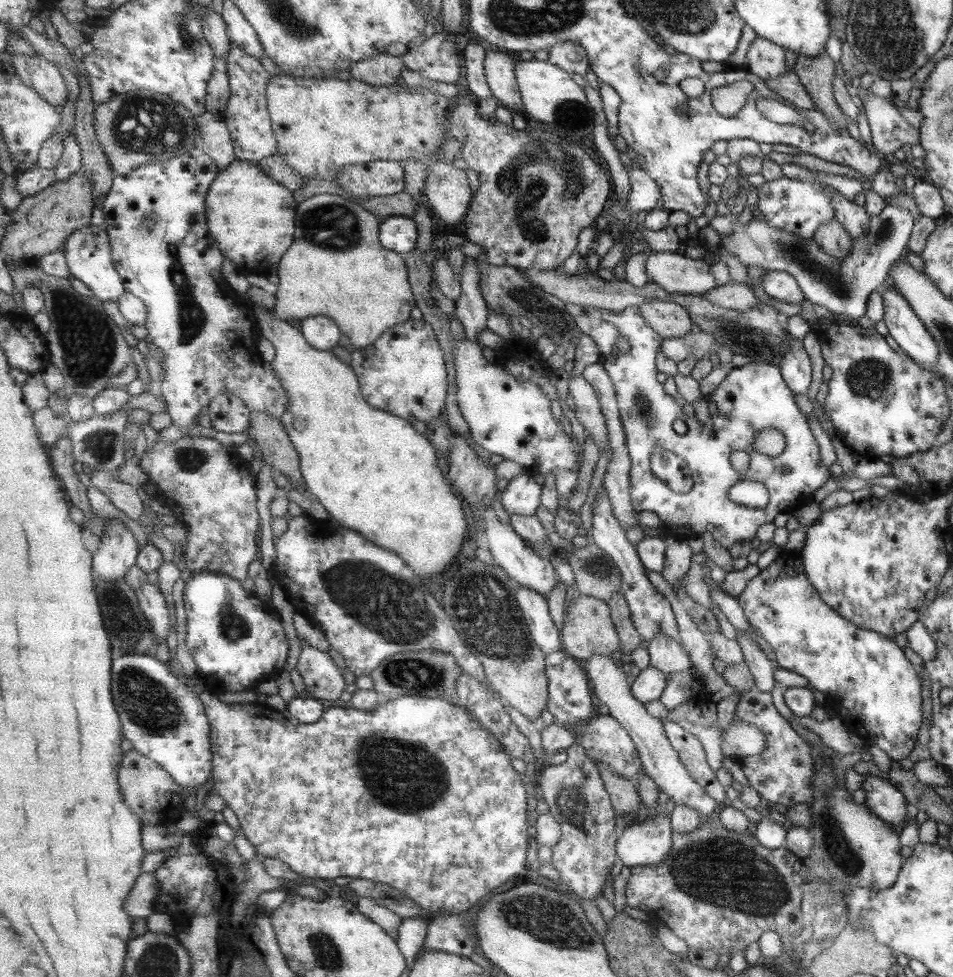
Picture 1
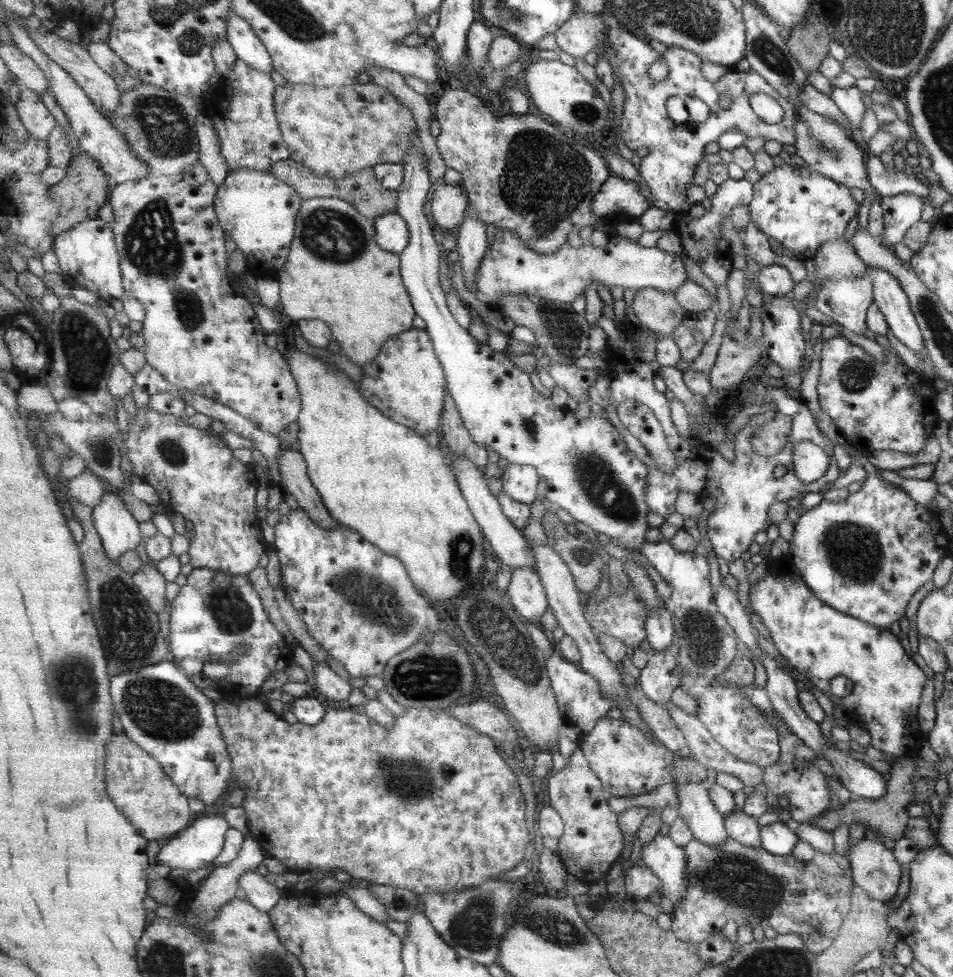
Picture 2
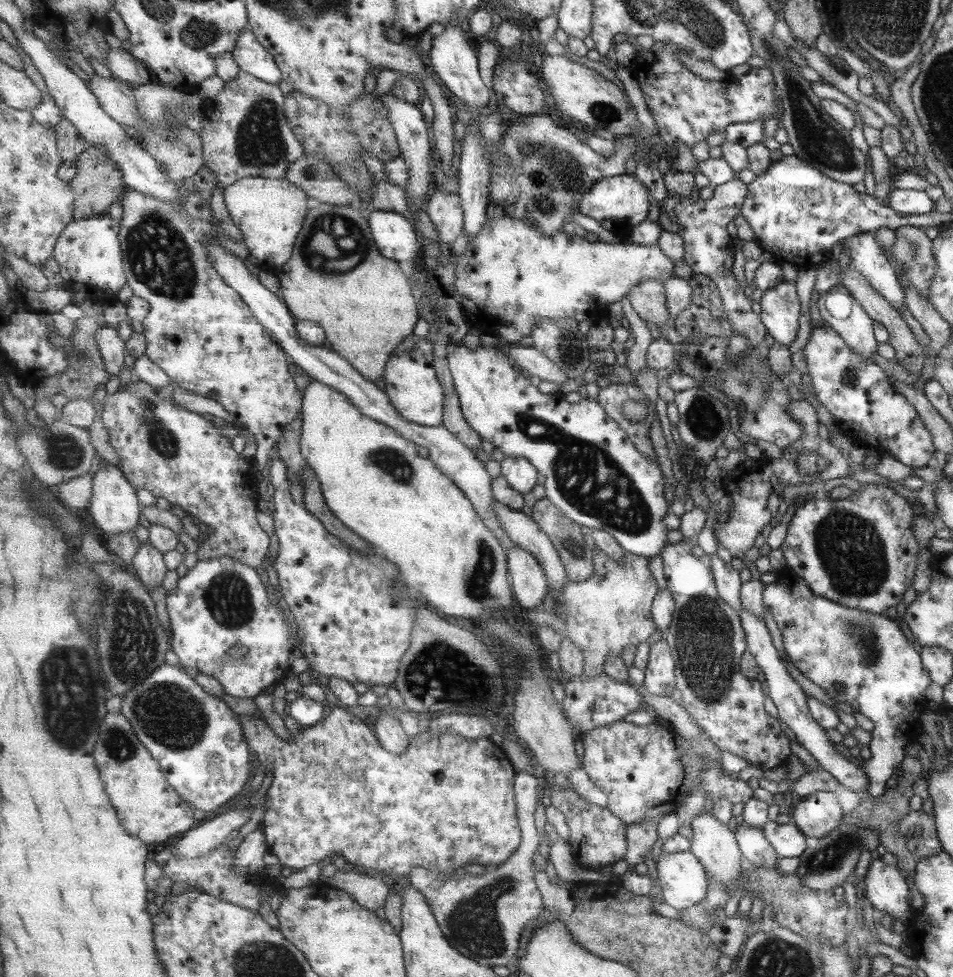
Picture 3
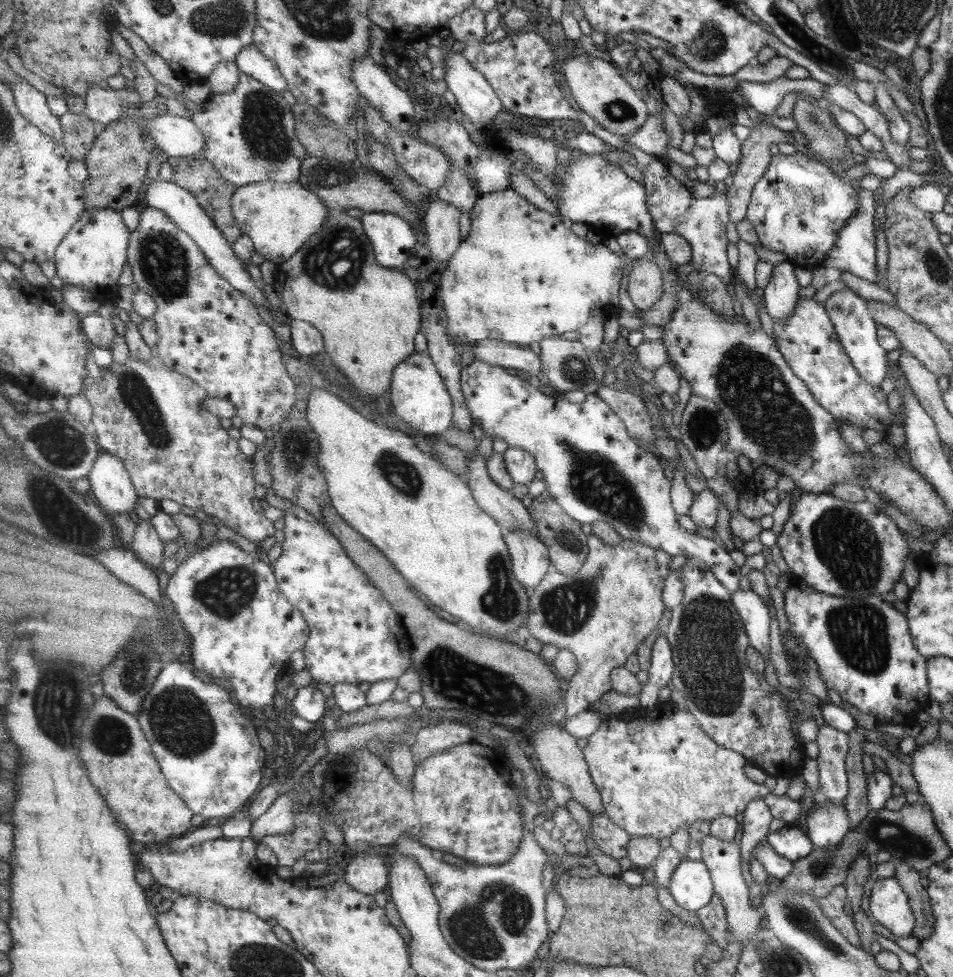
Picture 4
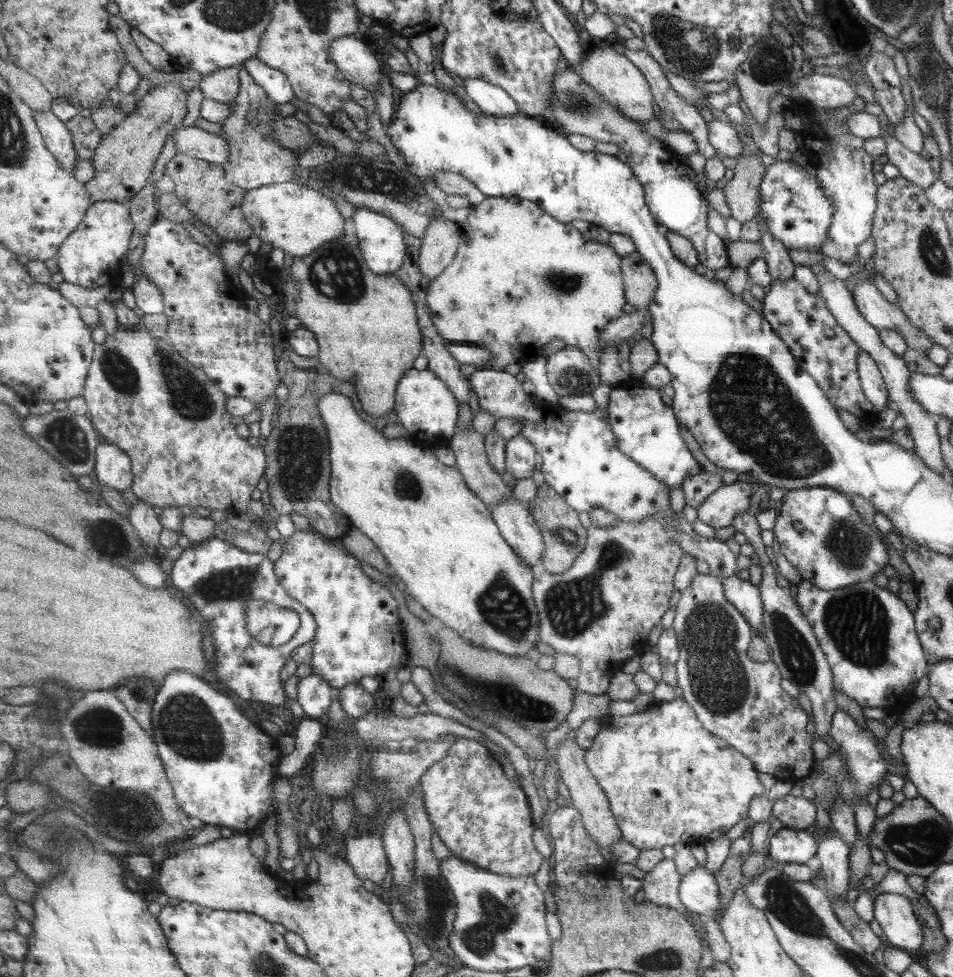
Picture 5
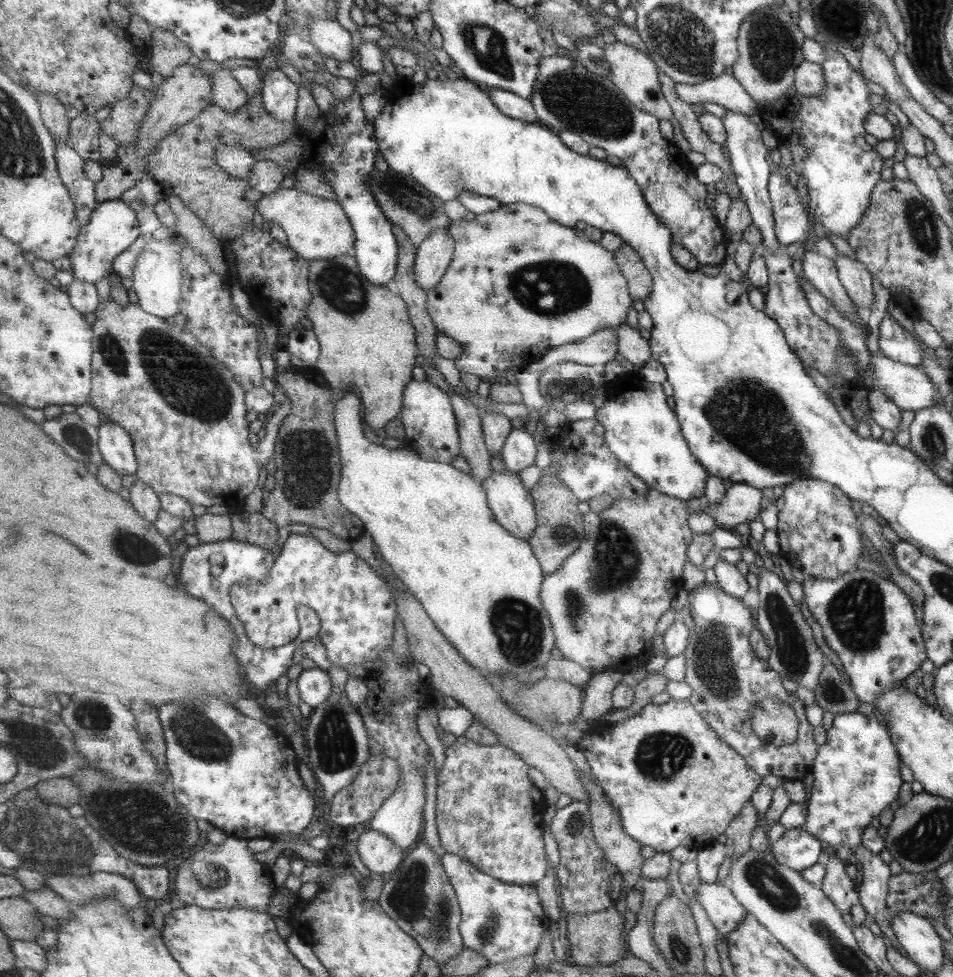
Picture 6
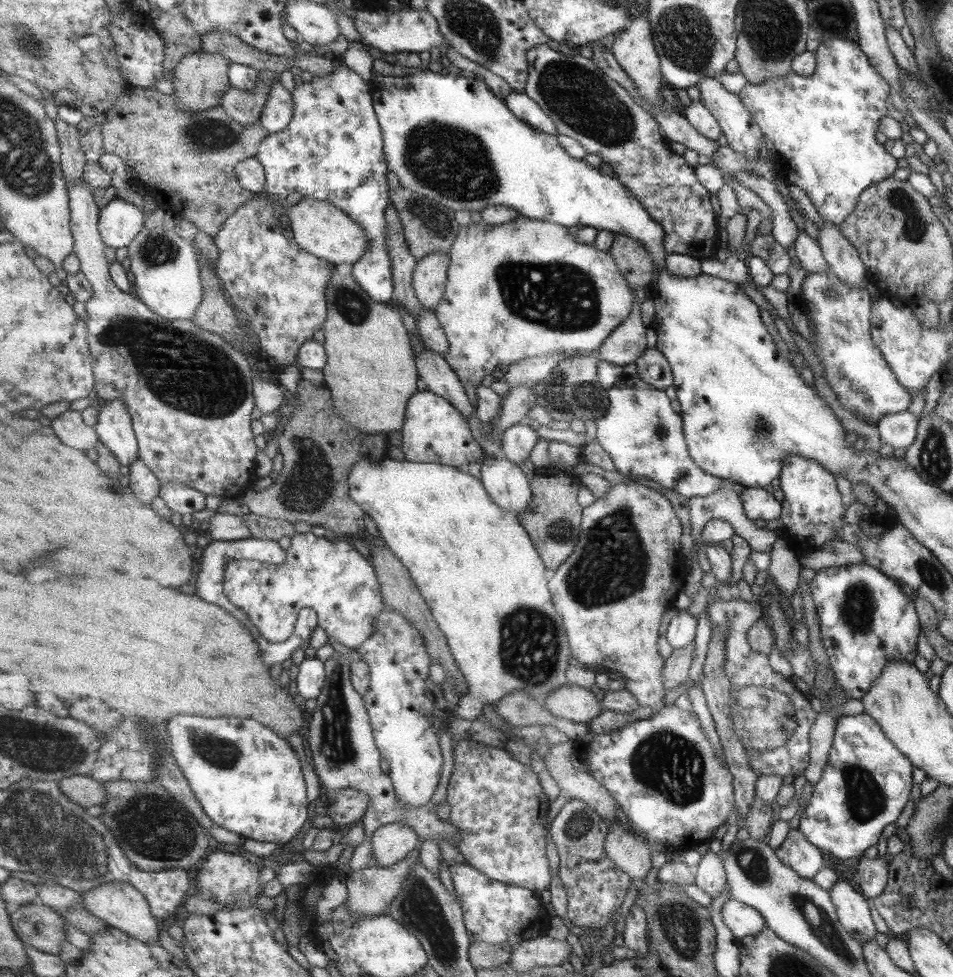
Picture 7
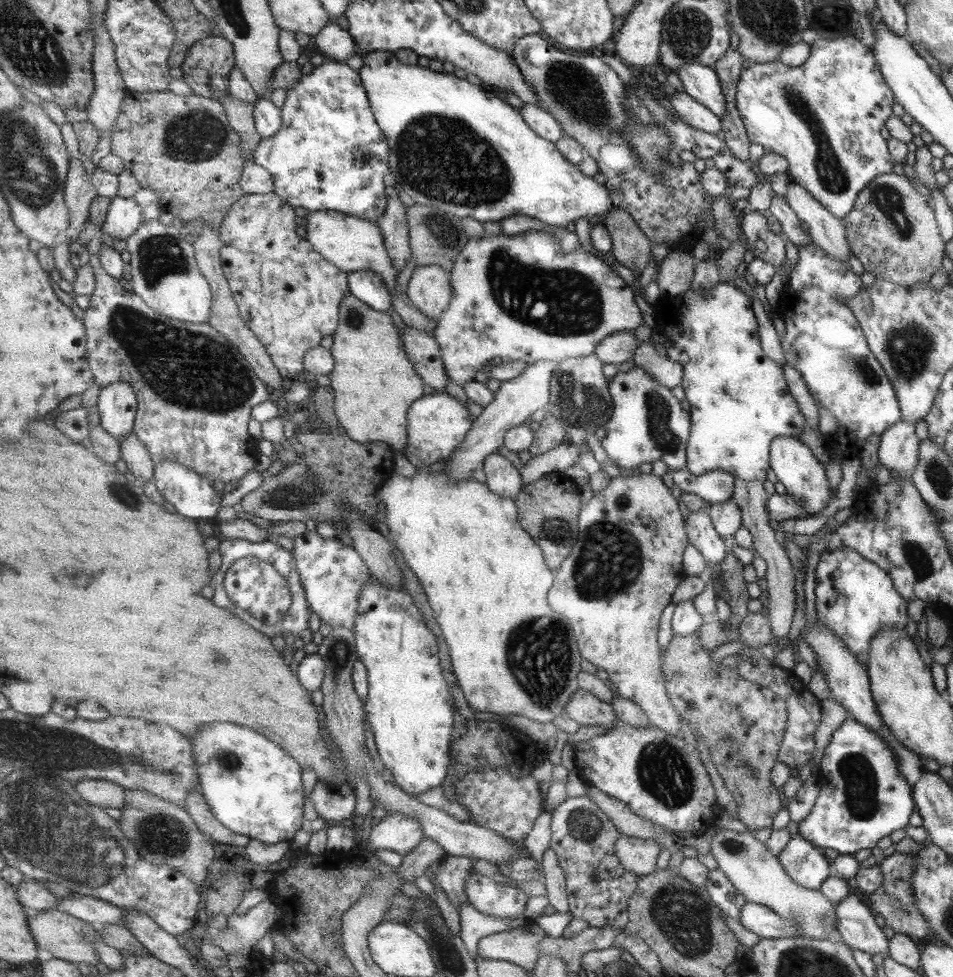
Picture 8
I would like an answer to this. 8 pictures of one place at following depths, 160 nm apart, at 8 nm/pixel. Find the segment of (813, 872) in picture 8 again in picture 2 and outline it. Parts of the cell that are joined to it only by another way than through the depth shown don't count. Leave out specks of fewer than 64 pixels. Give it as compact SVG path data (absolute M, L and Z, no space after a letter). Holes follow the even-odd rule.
M778 820L759 829L760 846L769 851L769 854L790 854L797 837L790 824Z

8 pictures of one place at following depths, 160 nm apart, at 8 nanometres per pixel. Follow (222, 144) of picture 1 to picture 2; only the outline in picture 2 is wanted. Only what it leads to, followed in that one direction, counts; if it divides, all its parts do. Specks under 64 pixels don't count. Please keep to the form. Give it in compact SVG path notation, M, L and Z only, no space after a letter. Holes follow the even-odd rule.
M200 114L197 121L197 130L200 140L200 162L204 164L215 184L221 186L228 177L229 168L225 156L221 154L222 142L217 129L213 126L213 120L204 114Z

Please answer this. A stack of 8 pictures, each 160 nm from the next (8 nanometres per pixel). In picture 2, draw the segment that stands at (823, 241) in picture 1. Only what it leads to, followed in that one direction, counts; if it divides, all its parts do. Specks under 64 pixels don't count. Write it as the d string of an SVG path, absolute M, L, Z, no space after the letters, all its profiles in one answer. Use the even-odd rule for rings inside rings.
M842 237L825 241L816 250L813 260L816 262L816 283L824 282L825 277L858 277L866 271L866 264L855 254L852 245Z

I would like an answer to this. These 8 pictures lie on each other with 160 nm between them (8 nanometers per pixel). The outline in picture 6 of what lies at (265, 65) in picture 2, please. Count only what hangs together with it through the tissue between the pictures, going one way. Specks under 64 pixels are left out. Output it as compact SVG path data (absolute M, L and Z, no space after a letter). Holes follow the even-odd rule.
M281 70L264 74L263 101L266 109L279 120L293 121L299 104L299 86Z

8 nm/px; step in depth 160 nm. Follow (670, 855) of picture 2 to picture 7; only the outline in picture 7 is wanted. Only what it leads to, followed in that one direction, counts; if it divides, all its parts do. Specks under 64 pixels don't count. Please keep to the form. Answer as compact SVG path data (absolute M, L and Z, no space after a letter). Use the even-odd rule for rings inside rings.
M728 898L722 904L720 915L722 923L736 939L755 936L765 927L761 914L735 899Z

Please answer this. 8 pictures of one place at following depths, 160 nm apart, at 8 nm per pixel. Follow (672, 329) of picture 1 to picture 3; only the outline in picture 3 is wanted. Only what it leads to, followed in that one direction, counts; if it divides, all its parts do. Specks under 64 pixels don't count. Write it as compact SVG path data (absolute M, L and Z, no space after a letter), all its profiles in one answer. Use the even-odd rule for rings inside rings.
M653 278L641 281L633 286L626 298L637 316L650 326L658 327L670 323L667 294L662 281Z

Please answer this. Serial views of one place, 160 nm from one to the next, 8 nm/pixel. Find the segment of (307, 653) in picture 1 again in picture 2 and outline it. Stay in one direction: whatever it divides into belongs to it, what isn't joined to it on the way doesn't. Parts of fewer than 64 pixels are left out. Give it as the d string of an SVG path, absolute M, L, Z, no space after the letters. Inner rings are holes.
M326 661L314 662L314 687L317 696L322 699L348 700L354 688L345 678L341 678L335 670L331 670Z

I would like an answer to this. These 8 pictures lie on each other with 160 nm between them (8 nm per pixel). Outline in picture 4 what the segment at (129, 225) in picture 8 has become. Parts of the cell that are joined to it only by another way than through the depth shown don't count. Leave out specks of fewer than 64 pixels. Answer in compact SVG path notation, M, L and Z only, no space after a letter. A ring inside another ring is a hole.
M97 208L86 210L80 221L67 233L57 247L53 260L57 268L57 276L63 284L73 284L90 290L93 300L103 304L116 306L119 290L119 278L128 264L128 248L131 231L125 224L116 208Z

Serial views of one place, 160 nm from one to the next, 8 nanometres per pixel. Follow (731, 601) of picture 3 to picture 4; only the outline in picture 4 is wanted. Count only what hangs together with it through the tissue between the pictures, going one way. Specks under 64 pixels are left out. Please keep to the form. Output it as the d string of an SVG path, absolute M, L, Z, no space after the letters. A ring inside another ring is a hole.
M473 359L460 368L460 391L472 422L487 435L501 438L508 448L522 448L534 455L537 470L541 471L547 494L560 504L561 510L581 525L607 522L621 539L645 544L669 556L700 558L725 590L732 595L740 586L740 568L721 548L718 542L697 537L692 530L686 532L677 525L677 515L671 507L670 482L663 475L660 462L648 451L641 450L629 438L620 418L595 394L586 395L581 402L563 400L557 395L549 396L537 392L527 381L507 374L503 367Z

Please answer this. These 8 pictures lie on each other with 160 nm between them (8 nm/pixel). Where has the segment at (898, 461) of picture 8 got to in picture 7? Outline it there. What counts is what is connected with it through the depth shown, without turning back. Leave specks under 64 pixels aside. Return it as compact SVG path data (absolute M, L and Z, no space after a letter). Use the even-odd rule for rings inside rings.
M908 411L887 413L876 421L881 443L889 444L892 448L907 448L914 439L917 419Z

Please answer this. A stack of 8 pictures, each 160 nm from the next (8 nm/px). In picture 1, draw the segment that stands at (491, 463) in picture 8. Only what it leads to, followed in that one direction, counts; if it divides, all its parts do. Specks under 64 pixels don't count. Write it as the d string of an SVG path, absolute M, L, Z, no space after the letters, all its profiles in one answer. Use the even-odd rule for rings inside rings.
M517 586L516 599L528 623L529 635L539 650L544 655L561 650L563 644L560 642L559 628L548 613L545 597L528 587Z

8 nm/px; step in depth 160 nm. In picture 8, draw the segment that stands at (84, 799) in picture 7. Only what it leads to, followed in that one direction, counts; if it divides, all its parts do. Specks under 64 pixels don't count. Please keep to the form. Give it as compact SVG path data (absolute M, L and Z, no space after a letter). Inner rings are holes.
M87 779L75 783L81 796L101 808L120 809L126 801L126 788L105 780Z

